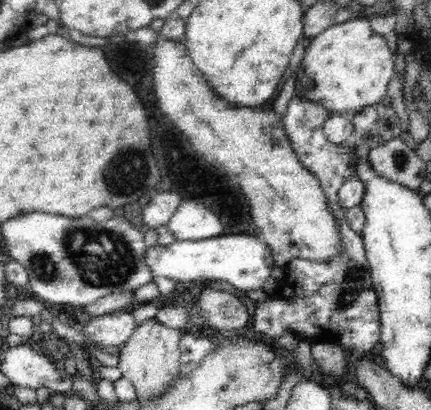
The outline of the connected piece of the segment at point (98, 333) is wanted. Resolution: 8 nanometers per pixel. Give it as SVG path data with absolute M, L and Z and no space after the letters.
M131 309L107 312L99 317L88 318L81 331L85 337L101 347L122 347L131 337L136 326Z

